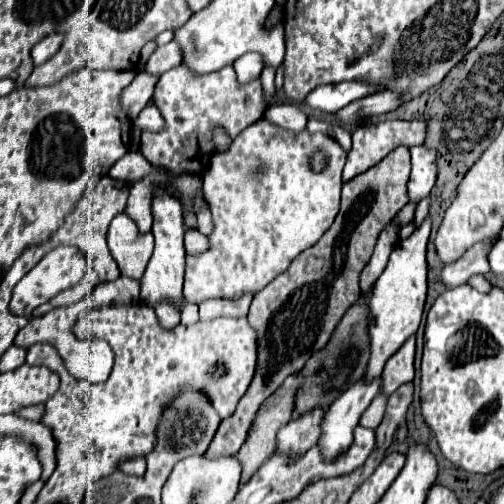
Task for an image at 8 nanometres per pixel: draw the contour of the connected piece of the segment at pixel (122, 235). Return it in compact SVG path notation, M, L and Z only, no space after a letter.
M120 212L110 222L108 248L120 272L140 280L154 250L154 236L152 232L142 234L130 216Z

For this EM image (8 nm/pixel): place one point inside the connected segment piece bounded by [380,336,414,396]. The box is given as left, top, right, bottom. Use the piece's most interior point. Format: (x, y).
(400, 368)

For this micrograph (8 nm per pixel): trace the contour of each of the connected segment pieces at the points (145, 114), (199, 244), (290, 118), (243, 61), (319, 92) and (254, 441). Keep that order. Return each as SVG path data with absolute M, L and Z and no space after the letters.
M152 104L138 114L138 118L136 118L134 124L136 124L138 128L142 128L142 130L148 130L148 132L162 132L164 126L166 126L160 110L154 108Z
M186 228L186 240L184 240L184 248L186 248L186 254L194 254L194 252L202 252L206 250L206 236L200 234L196 228Z
M278 102L278 104L272 104L268 110L266 110L266 120L284 128L284 130L290 130L290 132L300 132L306 128L306 114L296 108L294 104L284 104L284 102Z
M246 54L234 62L234 70L238 74L240 84L250 84L256 78L260 78L262 60L258 60L258 56L254 56L254 54Z
M340 82L340 84L322 84L314 88L306 96L306 104L312 110L324 110L324 112L336 112L350 104L352 100L358 100L362 96L374 94L376 88L364 82Z
M294 374L294 376L288 376L288 378L284 380L284 384L282 384L270 398L266 398L266 400L262 402L262 406L260 406L260 410L258 410L258 414L256 414L252 426L250 426L250 432L248 432L246 442L244 442L242 448L234 454L234 456L238 458L238 462L240 462L240 466L242 466L240 486L244 486L244 484L252 478L252 474L272 456L272 452L274 452L274 448L276 448L276 432L278 432L284 424L290 422L290 412L292 412L292 406L294 406L294 388L298 388L298 378L296 378L296 374Z

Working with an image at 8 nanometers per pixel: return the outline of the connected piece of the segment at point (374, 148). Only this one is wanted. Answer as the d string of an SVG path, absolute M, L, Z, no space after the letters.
M386 120L386 122L378 122L378 124L360 126L352 134L352 150L348 154L348 160L346 160L346 166L344 166L344 174L342 174L344 182L350 180L356 174L366 172L370 166L378 164L384 156L388 156L398 146L412 148L412 146L422 144L424 142L424 134L426 134L426 124L420 122L420 120L410 120L410 122L404 122L404 120Z

